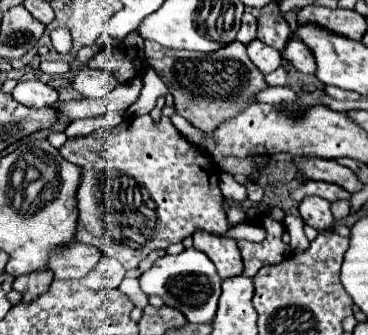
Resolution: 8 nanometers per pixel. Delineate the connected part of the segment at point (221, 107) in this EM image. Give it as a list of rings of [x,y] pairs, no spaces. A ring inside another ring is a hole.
[[[144,41],[146,61],[168,85],[170,95],[174,97],[176,113],[186,117],[194,127],[204,133],[214,133],[220,123],[236,117],[240,111],[256,103],[256,93],[268,89],[264,73],[250,61],[246,47],[240,41],[232,41],[214,53],[196,53],[196,51],[174,51],[164,49],[154,41]],[[176,67],[176,77],[174,77]],[[176,83],[176,89],[174,89]]]

